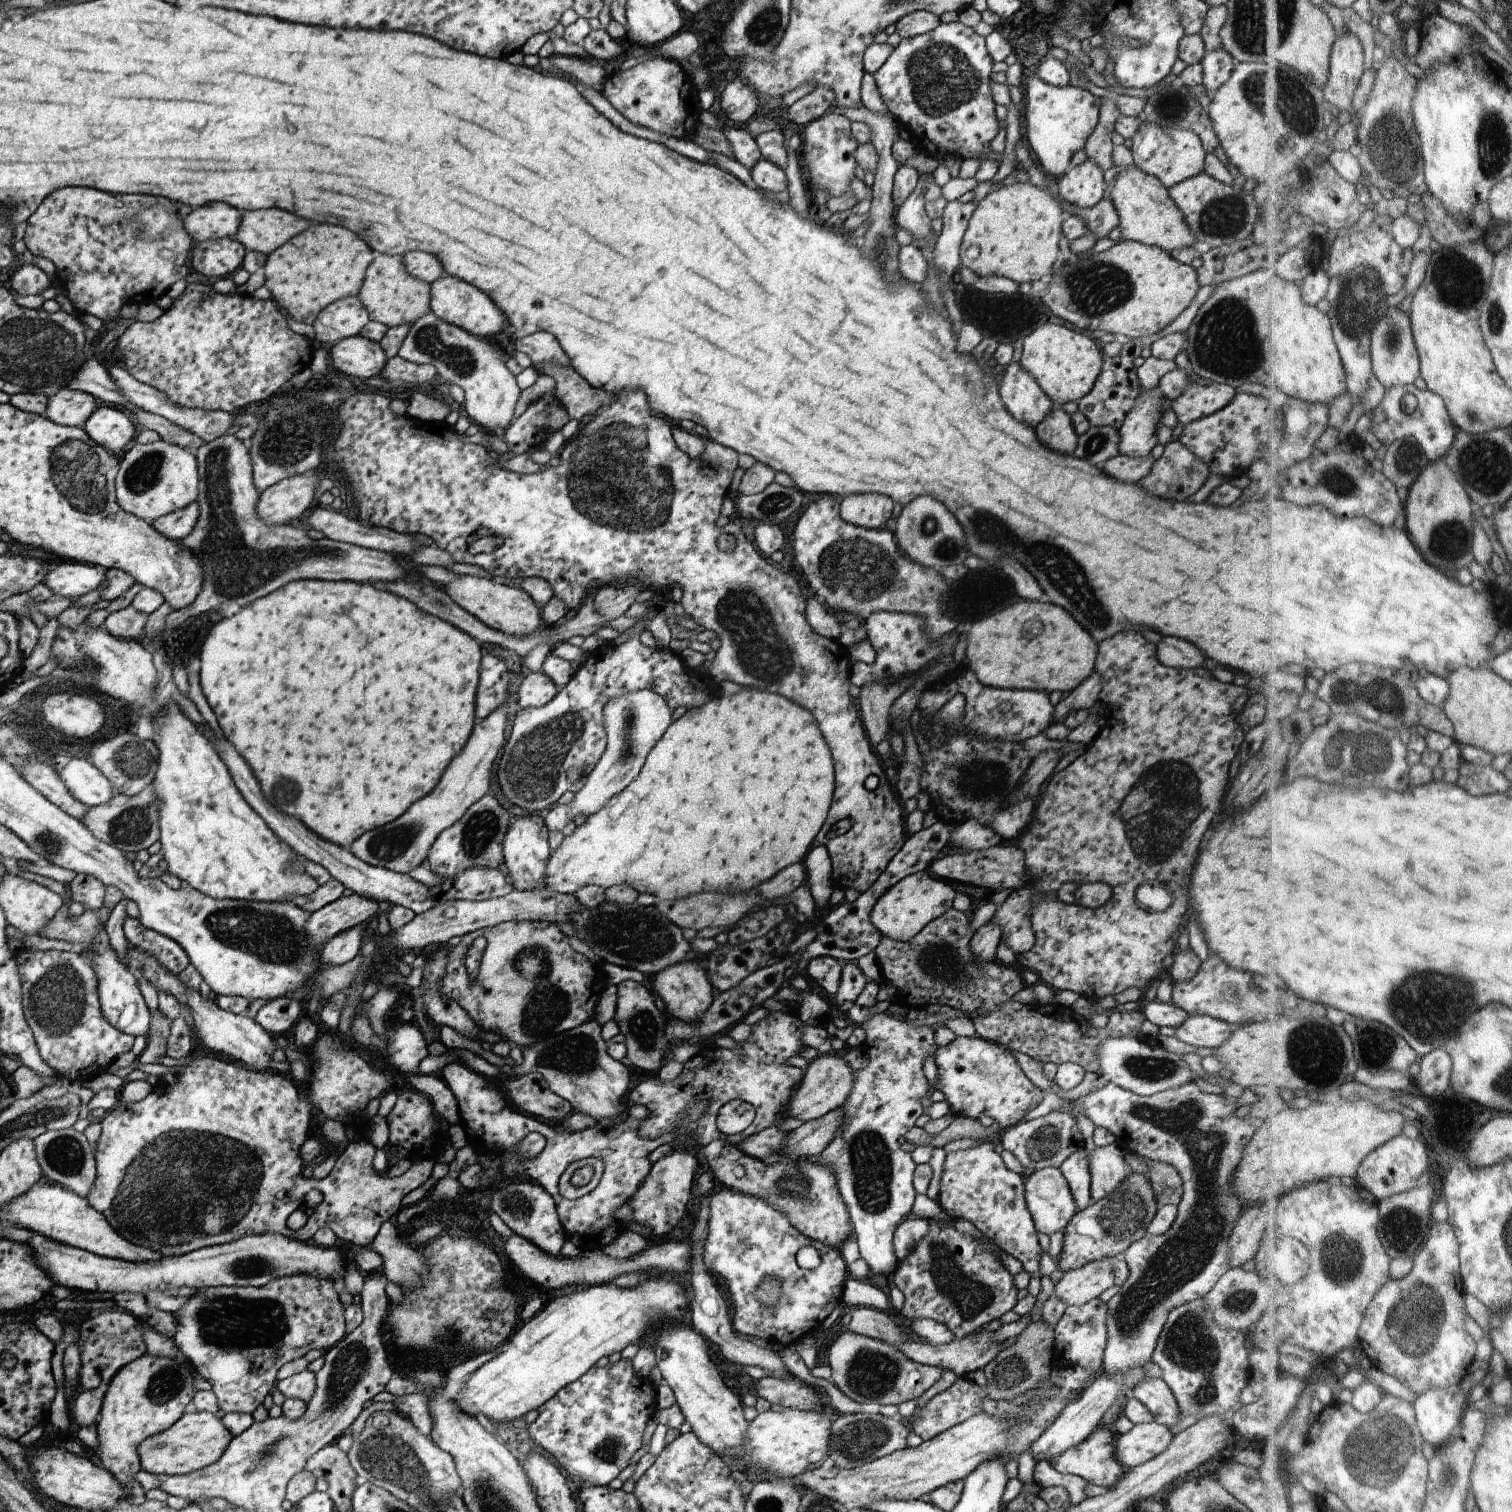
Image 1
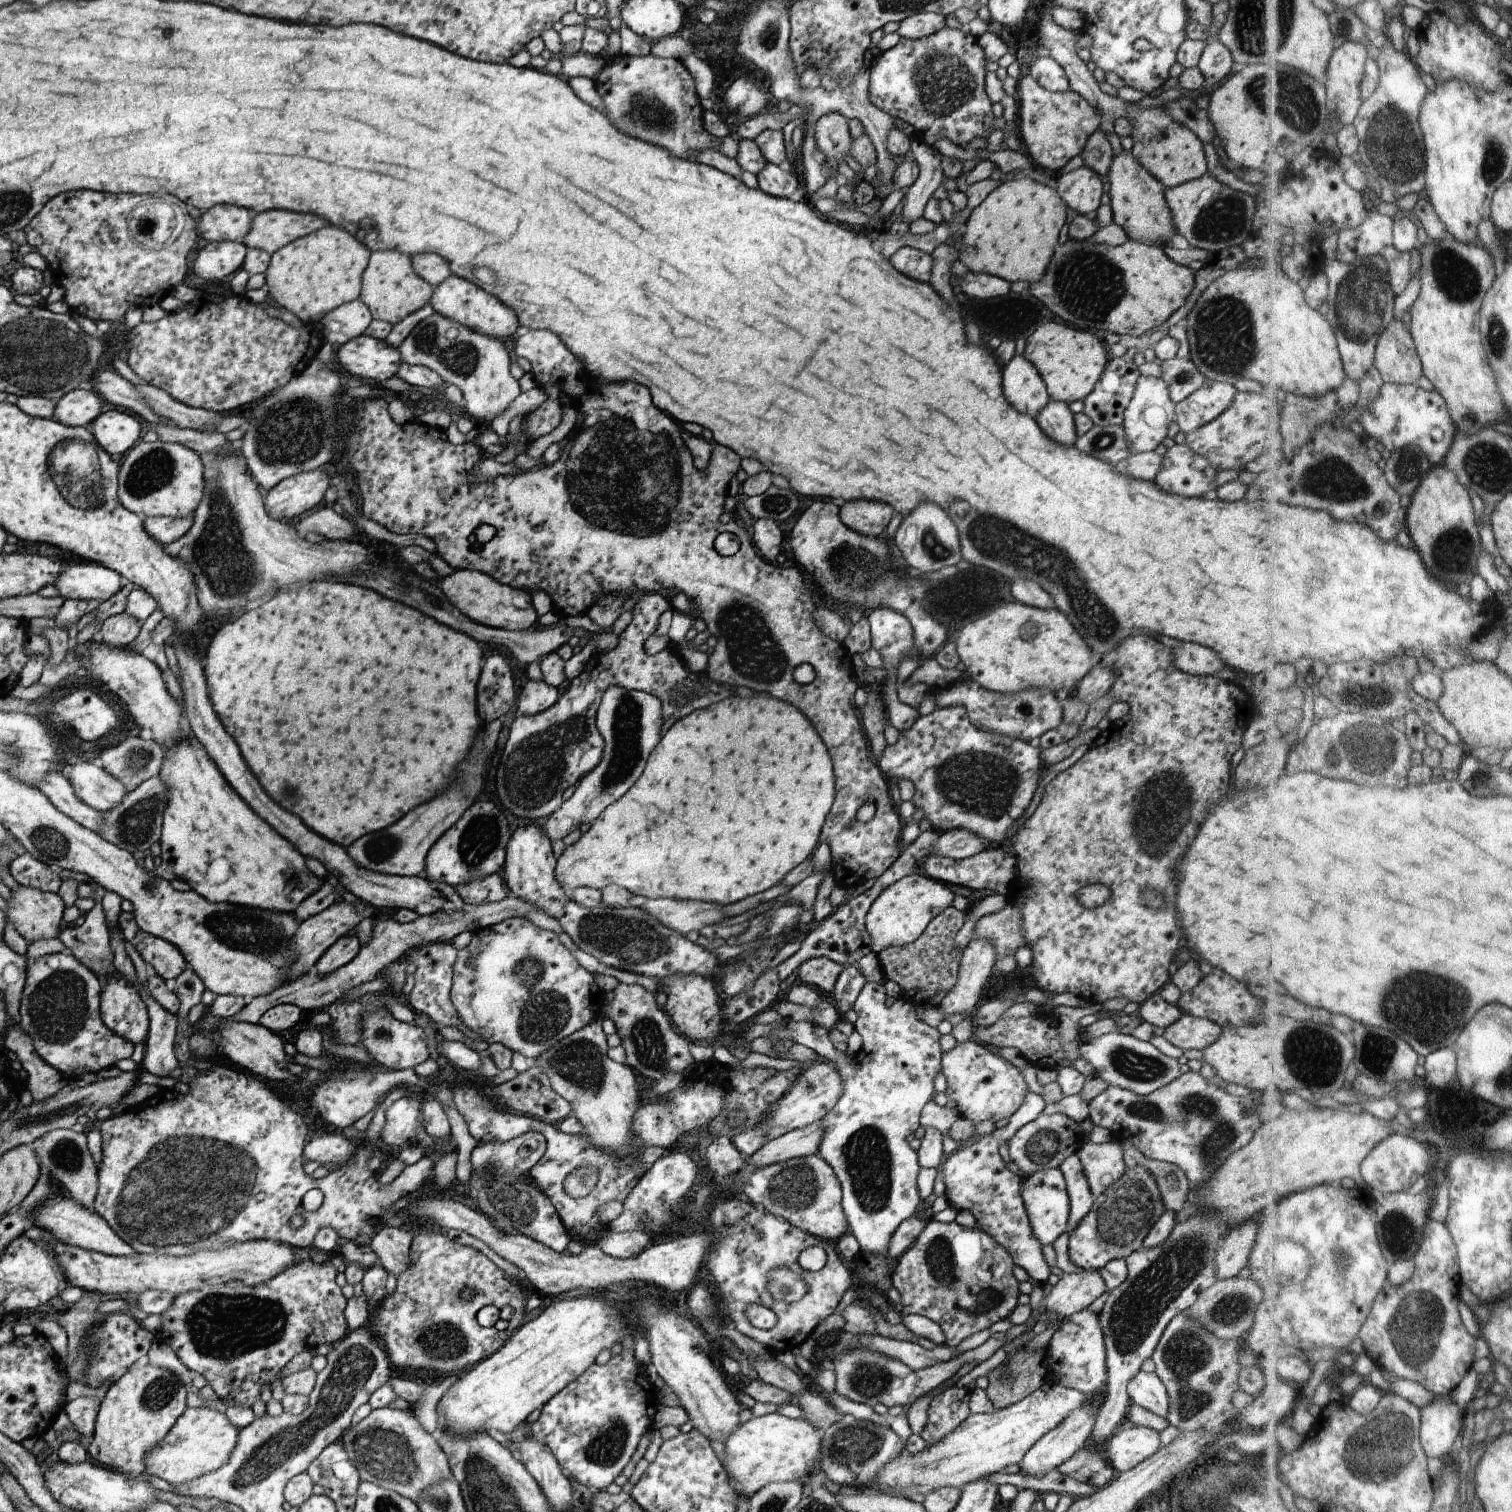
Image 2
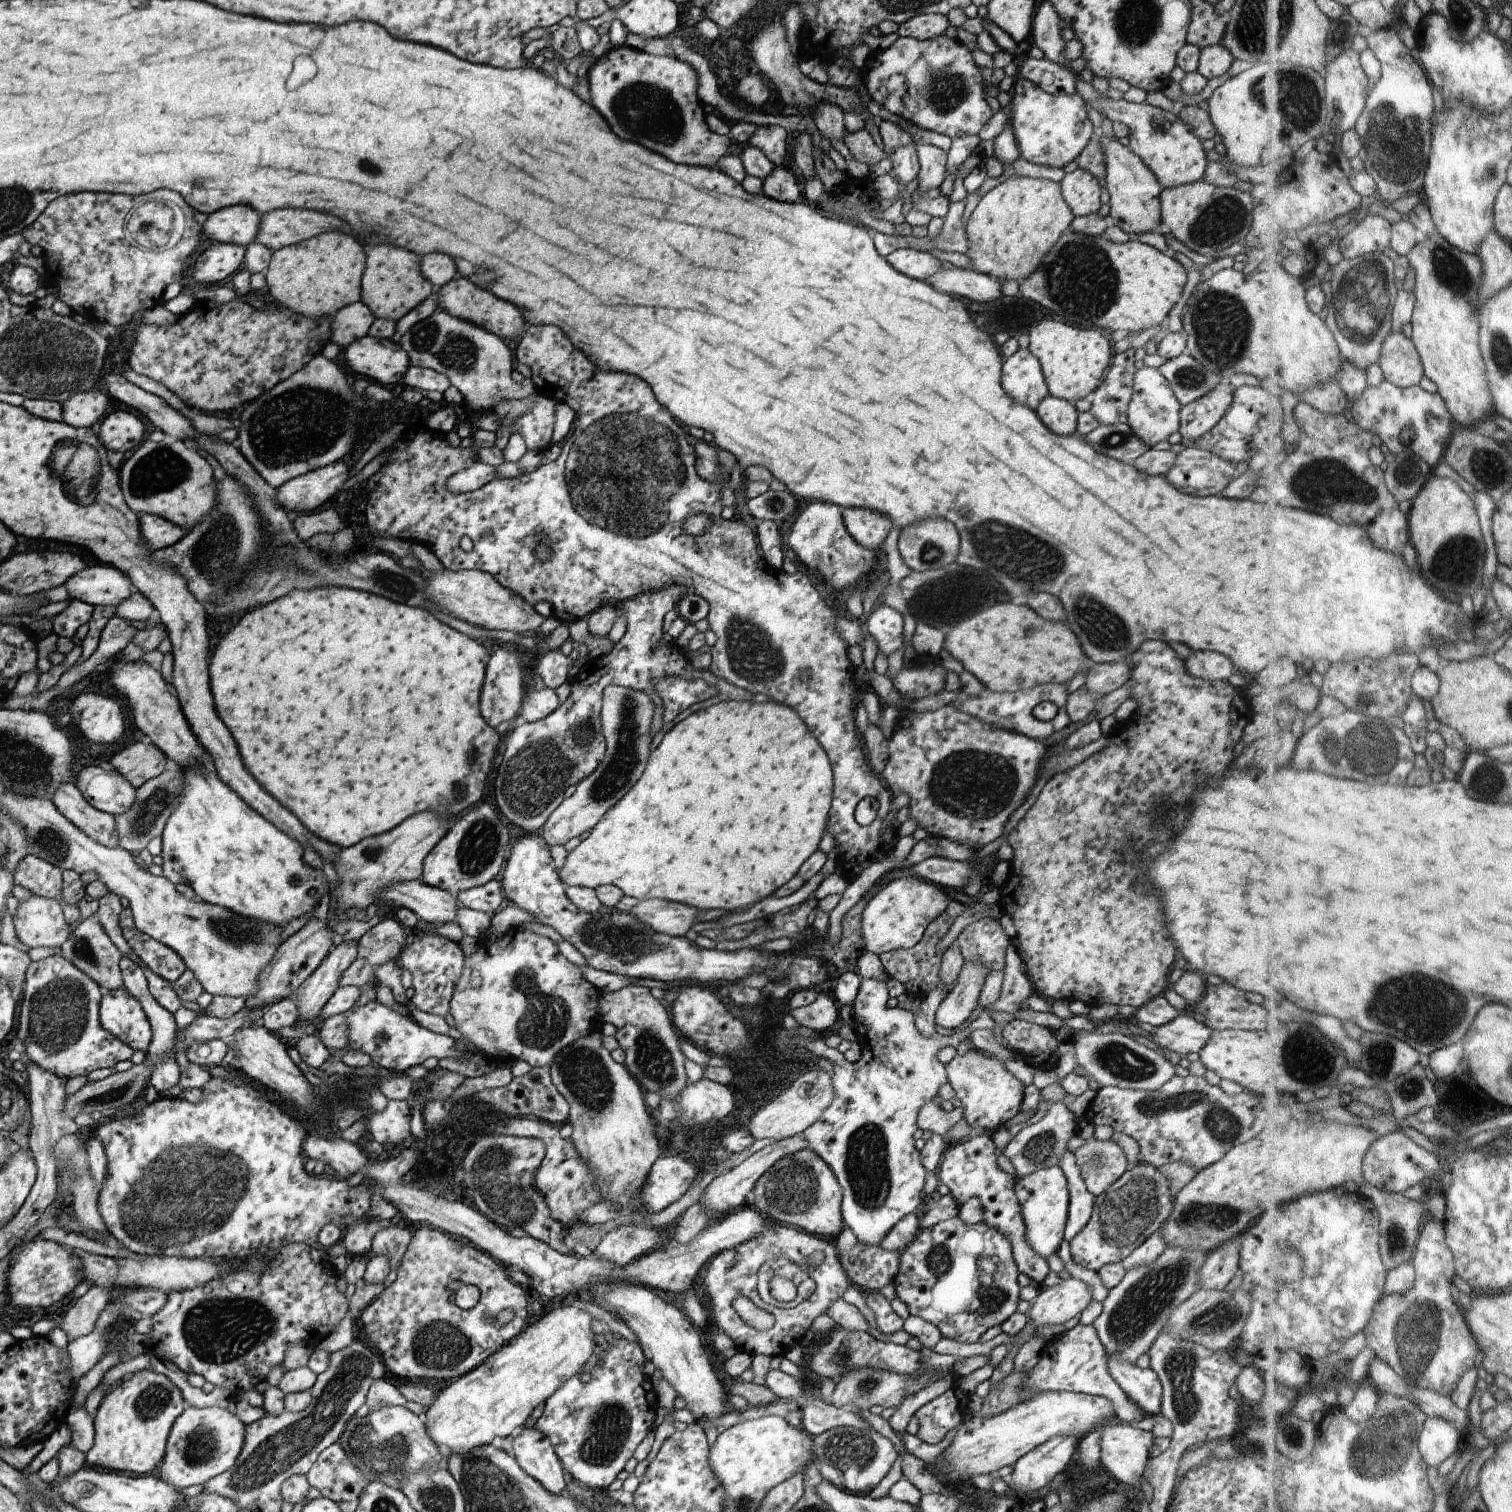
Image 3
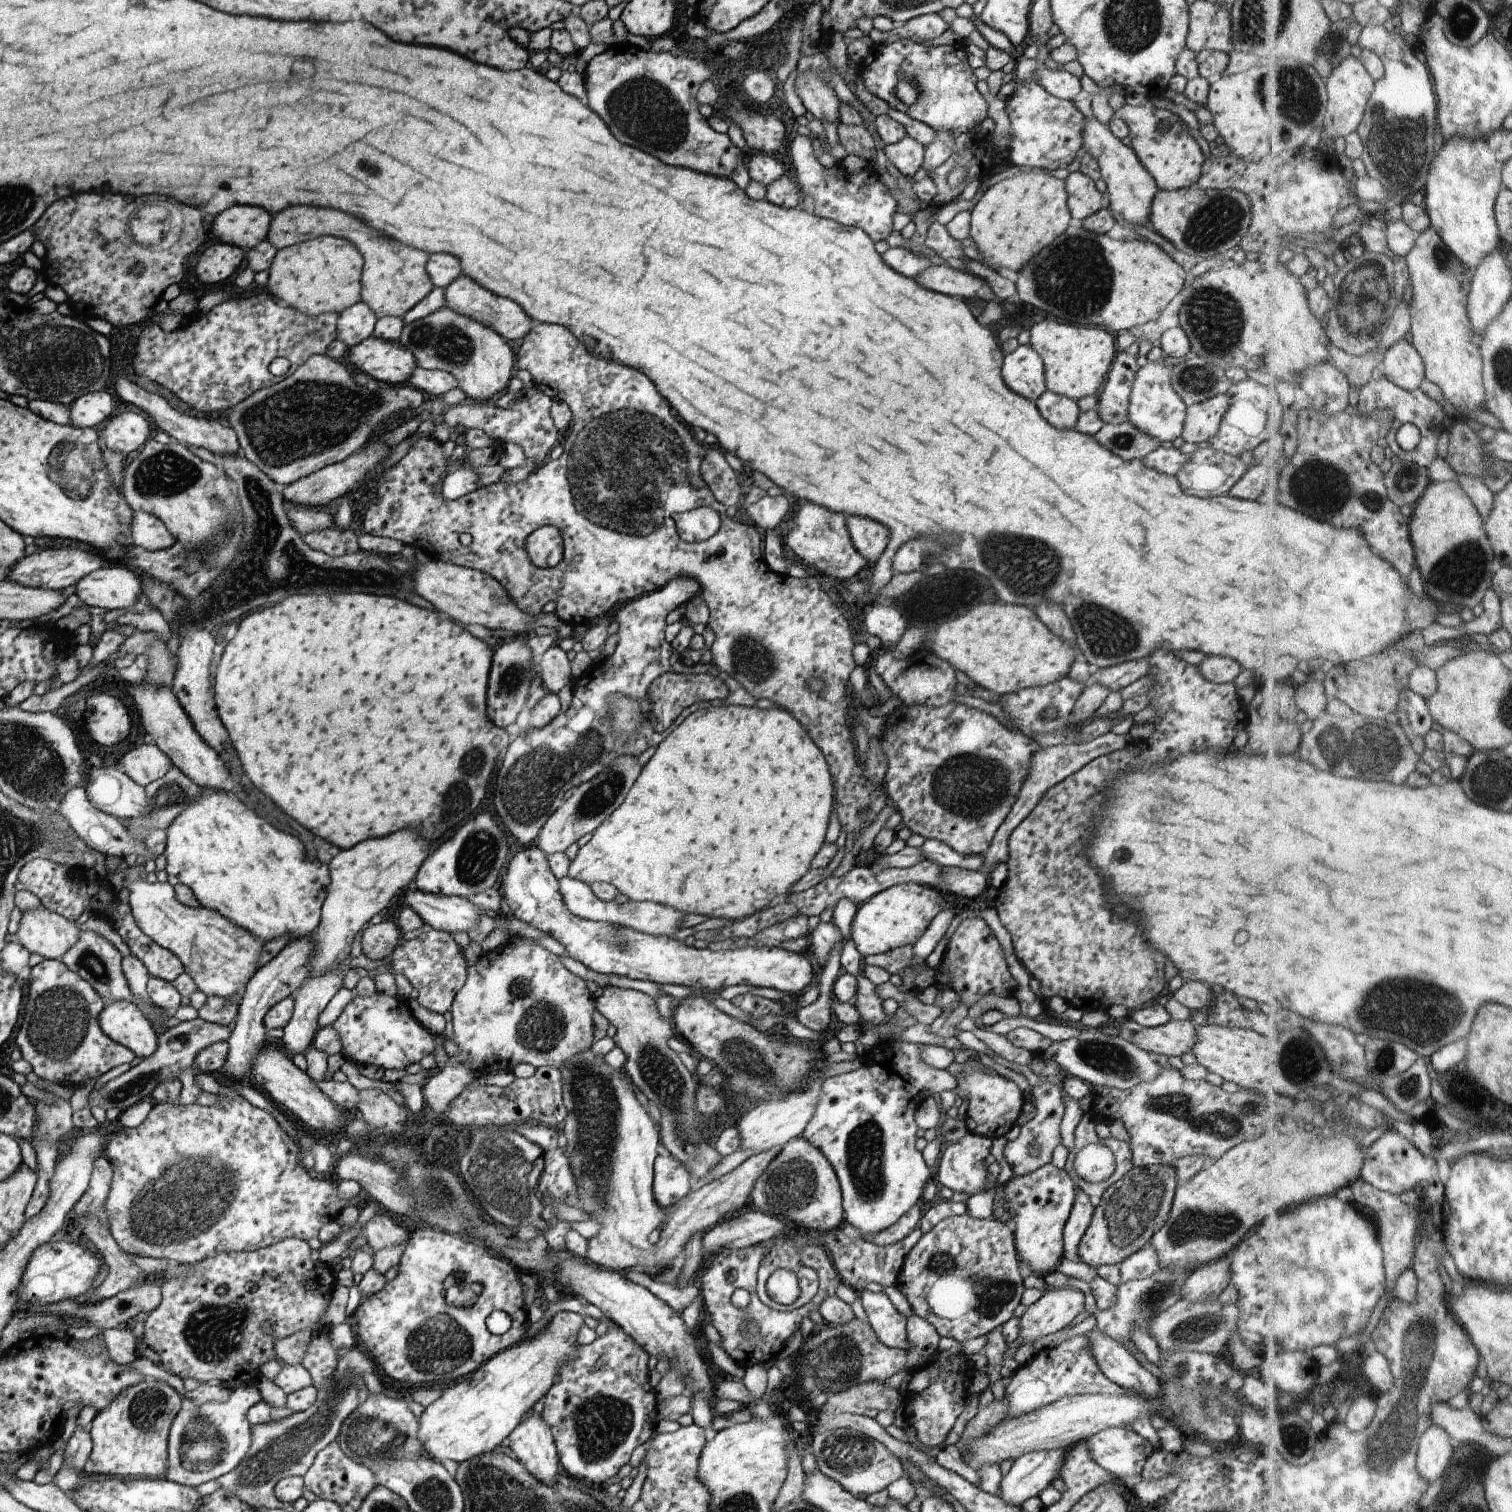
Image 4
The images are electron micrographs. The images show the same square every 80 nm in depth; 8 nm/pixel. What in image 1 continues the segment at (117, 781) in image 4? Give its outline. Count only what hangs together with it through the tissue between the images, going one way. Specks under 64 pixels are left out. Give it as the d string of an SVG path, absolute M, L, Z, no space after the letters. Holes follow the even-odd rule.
M73 758L68 764L54 763L53 766L69 793L87 807L104 804L110 797L116 796L109 780L87 759Z

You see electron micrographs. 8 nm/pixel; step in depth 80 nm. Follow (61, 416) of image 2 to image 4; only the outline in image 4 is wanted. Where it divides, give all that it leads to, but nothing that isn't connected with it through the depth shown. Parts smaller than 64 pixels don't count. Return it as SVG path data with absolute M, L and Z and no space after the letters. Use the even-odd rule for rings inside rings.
M105 390L82 396L69 408L74 427L92 428L104 420L111 420L112 414L116 412L116 398L110 394L110 390Z

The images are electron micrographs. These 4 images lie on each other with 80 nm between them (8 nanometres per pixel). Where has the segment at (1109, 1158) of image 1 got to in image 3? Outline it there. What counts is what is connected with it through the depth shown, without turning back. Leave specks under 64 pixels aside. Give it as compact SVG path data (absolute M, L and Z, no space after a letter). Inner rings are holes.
M1077 1120L1077 1136L1086 1141L1086 1144L1078 1148L1073 1154L1076 1160L1076 1164L1080 1168L1080 1176L1084 1180L1084 1186L1088 1188L1088 1192L1092 1196L1098 1197L1110 1184L1113 1184L1124 1172L1131 1167L1126 1160L1124 1151L1118 1144L1112 1142L1112 1140L1096 1140L1093 1136L1093 1124L1088 1124L1088 1122L1081 1122ZM1093 1154L1098 1156L1099 1161L1095 1164L1089 1162Z

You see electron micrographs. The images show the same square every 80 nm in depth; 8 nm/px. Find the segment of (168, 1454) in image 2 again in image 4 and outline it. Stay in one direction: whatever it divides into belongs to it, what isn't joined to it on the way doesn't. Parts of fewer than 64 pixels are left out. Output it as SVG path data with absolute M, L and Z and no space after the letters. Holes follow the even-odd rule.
M255 1384L242 1385L232 1390L230 1398L224 1403L211 1401L195 1406L194 1402L185 1396L182 1410L171 1425L170 1440L167 1444L167 1450L170 1454L169 1470L165 1479L176 1482L176 1484L196 1487L227 1475L228 1472L239 1467L247 1459L252 1446L253 1425L248 1420L248 1411L260 1403L260 1400L263 1400L262 1394Z

